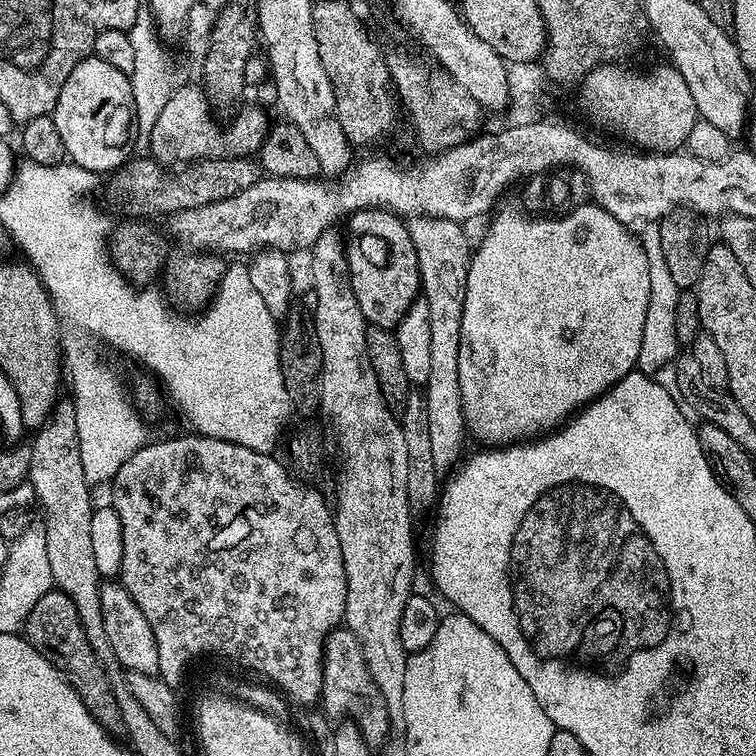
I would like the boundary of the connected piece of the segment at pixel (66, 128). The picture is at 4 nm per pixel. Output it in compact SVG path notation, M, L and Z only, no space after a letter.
M95 58L78 62L70 70L62 94L58 94L56 109L50 113L54 126L58 126L58 134L62 134L67 159L97 174L119 169L126 160L124 143L128 140L128 131L134 128L134 106L129 73L114 70L110 62Z

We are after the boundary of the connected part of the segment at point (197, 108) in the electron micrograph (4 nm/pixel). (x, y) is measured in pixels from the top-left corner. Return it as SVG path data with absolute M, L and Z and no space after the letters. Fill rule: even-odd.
M197 83L180 85L171 92L169 101L162 108L158 122L150 135L151 155L164 166L187 166L201 160L221 160L235 156L251 157L259 153L262 137L266 131L264 112L260 108L244 108L236 121L223 132L212 121L209 95Z

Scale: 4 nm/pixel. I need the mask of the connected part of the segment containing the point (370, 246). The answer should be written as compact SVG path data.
M363 208L347 217L352 233L346 236L348 281L362 306L369 325L395 329L400 319L421 295L418 254L408 233L408 225L397 213L379 208Z

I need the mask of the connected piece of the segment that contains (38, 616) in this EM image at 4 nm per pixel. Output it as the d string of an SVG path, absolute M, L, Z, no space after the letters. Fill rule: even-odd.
M53 590L42 594L42 598L38 598L38 602L34 602L34 608L30 610L30 614L24 619L22 635L30 646L34 646L34 650L38 650L38 654L42 654L42 658L46 658L63 674L65 680L78 694L78 698L82 698L86 710L90 710L92 717L104 727L105 732L116 734L116 731L119 733L123 729L122 714L118 710L118 702L112 693L112 680L110 679L109 671L96 656L95 650L90 646L90 642L82 630L82 622L78 618L78 610L74 610L74 602L70 602L70 598L66 593Z

